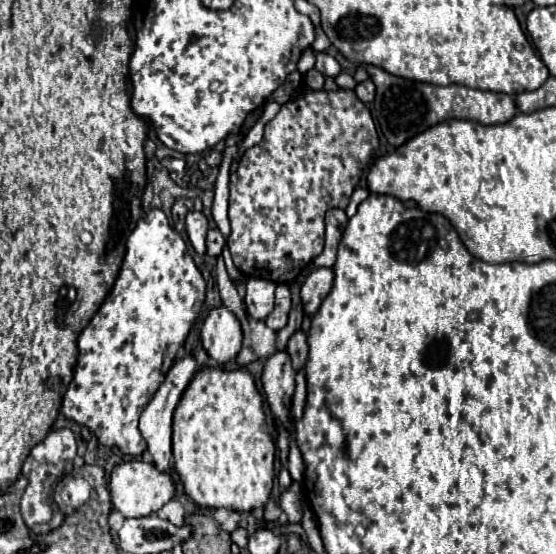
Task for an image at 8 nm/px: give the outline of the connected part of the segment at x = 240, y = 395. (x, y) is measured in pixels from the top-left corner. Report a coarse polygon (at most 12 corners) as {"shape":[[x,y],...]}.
{"shape":[[202,368],[172,452],[196,504],[268,502],[276,446],[248,370]]}

